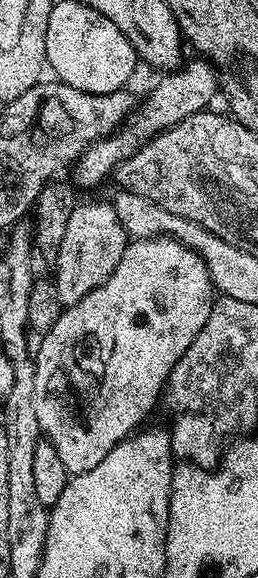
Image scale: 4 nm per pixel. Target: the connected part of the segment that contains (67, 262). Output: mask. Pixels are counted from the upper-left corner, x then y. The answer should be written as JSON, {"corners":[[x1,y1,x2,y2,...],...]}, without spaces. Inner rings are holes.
{"corners":[[82,201,76,206,71,212,67,233,63,235,63,244,55,259,55,281,62,307,76,306,79,300,83,300,83,296,99,288,99,284,103,284,111,272,115,272,126,245,125,229,112,205]]}

